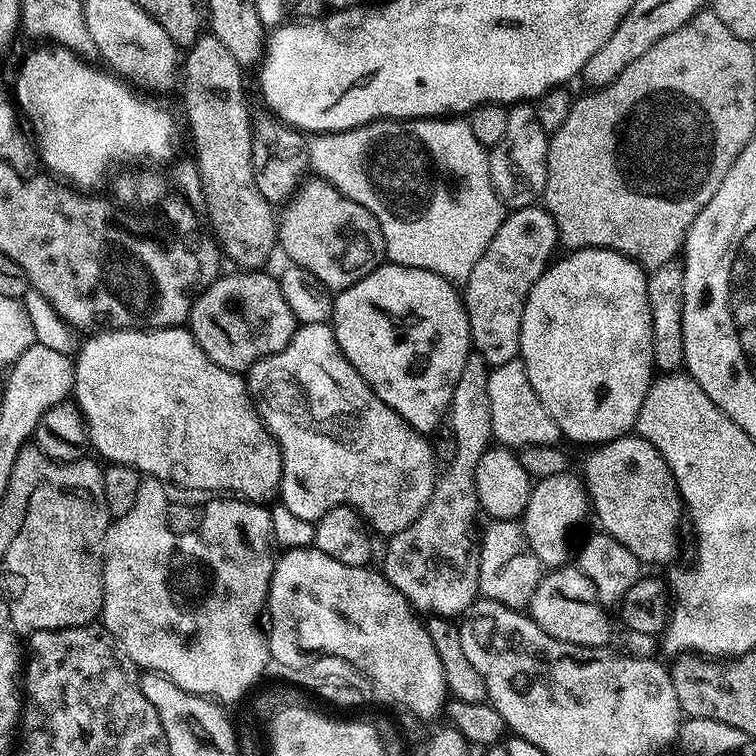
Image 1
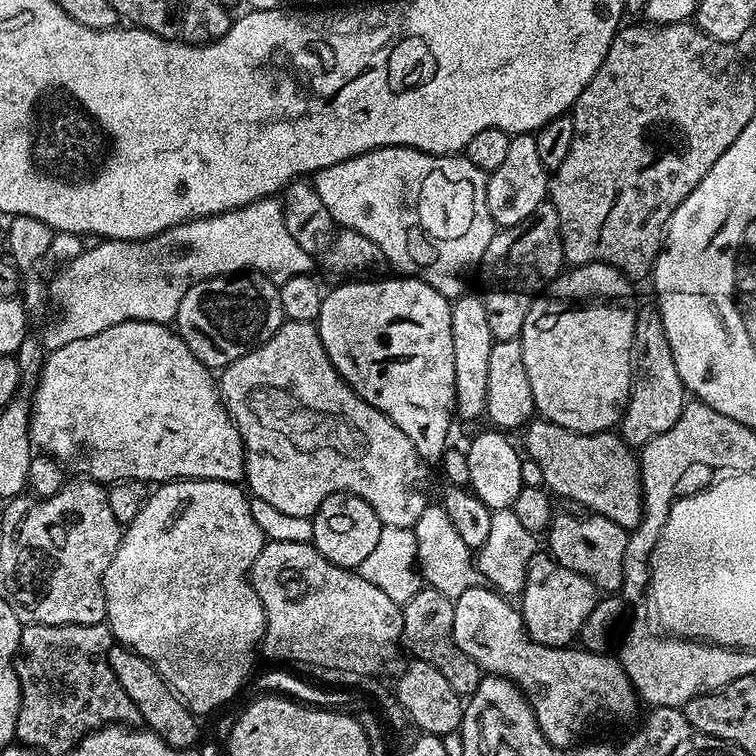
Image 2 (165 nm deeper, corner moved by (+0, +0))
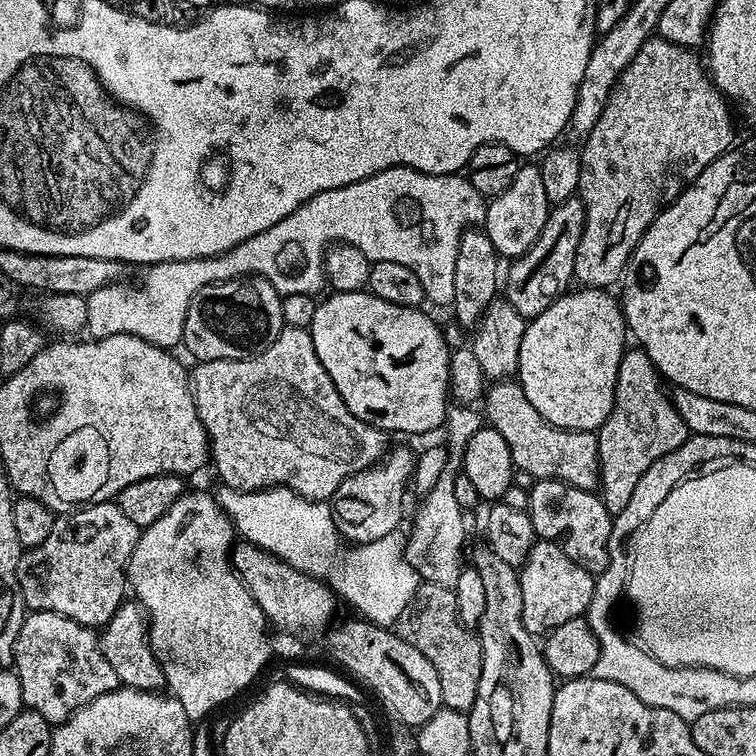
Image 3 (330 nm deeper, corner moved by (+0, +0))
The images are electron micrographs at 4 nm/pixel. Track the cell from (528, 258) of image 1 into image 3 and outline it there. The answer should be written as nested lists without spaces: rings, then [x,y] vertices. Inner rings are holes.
[[[579,195],[571,196],[566,202],[555,205],[546,218],[546,226],[542,226],[542,234],[526,250],[526,254],[515,257],[512,264],[507,265],[506,279],[502,284],[502,296],[525,318],[542,314],[559,296],[569,291],[574,280],[574,254],[578,250],[578,242],[584,229],[584,204]]]

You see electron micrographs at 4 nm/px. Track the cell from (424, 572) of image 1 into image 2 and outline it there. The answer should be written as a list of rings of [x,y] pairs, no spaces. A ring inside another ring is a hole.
[[[461,294],[452,300],[450,331],[454,334],[454,390],[455,415],[464,420],[476,420],[487,413],[486,386],[490,367],[490,350],[494,343],[490,322],[486,319],[483,295]]]

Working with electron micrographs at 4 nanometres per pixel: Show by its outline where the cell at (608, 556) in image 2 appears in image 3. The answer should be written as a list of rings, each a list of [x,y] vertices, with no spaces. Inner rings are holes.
[[[536,480],[533,485],[528,493],[527,513],[532,518],[537,537],[554,542],[566,550],[566,554],[570,554],[578,566],[590,573],[599,574],[606,570],[613,517],[600,501],[599,495],[578,490],[561,480]]]

